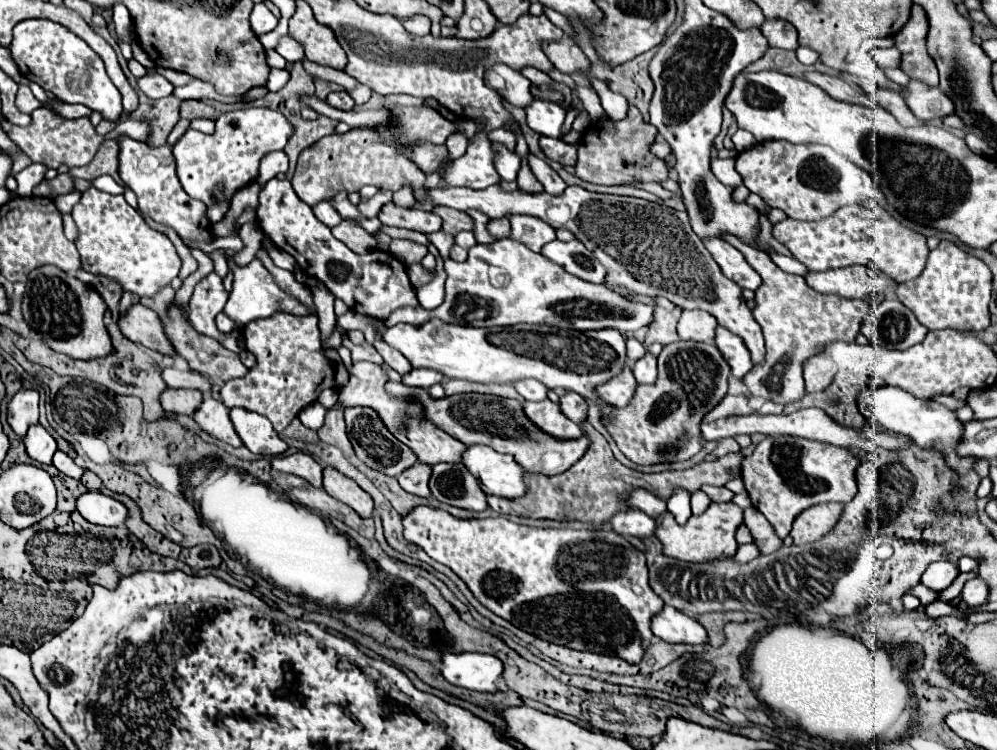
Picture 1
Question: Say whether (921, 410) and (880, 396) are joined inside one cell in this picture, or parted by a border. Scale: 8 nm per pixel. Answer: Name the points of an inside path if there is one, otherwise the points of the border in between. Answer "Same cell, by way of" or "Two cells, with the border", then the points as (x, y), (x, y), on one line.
Same cell, by way of (901, 405)

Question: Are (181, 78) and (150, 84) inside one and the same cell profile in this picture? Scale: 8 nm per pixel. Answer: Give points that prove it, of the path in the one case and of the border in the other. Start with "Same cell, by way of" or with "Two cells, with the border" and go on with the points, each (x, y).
Two cells, with the border (153, 71), (159, 73), (160, 75), (163, 75), (163, 77), (166, 77), (174, 86)

